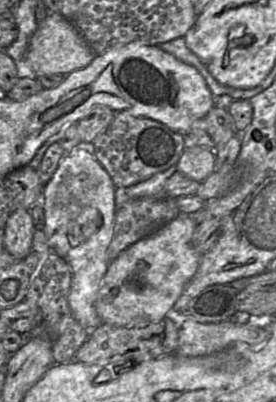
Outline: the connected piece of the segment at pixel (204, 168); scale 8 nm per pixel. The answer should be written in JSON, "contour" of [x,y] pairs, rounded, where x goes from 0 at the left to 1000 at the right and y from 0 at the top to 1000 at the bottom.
{"contour":[[[678,358],[638,408],[638,423],[696,448],[732,453],[783,423],[779,376]]]}

